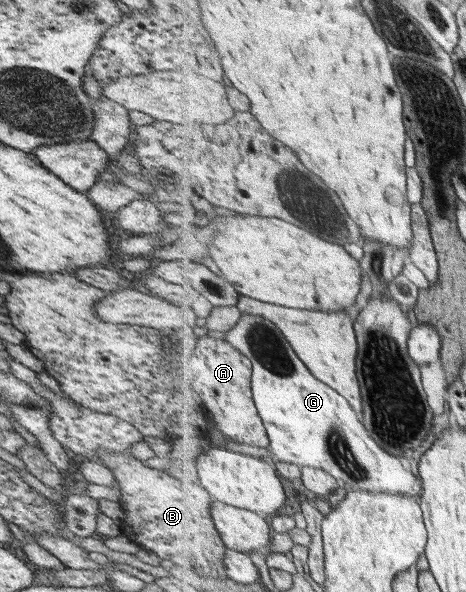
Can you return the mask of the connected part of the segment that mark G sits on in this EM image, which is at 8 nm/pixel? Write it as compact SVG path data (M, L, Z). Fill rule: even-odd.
M241 313L234 327L224 334L253 362L252 392L270 438L267 450L271 460L325 470L358 490L421 496L422 480L412 474L403 458L389 453L368 432L360 414L344 396L312 374L274 322Z

